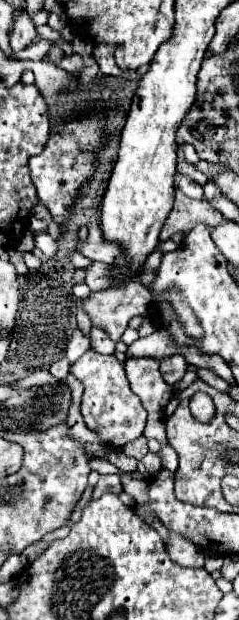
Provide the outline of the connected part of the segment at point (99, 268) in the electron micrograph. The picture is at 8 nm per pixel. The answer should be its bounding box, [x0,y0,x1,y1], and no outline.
[85,262,111,292]

